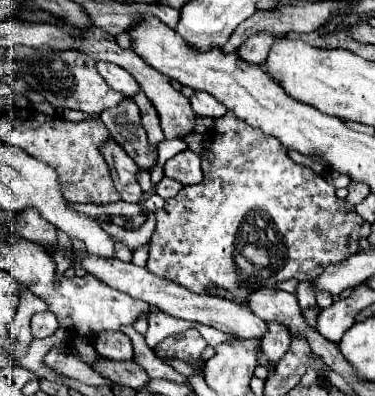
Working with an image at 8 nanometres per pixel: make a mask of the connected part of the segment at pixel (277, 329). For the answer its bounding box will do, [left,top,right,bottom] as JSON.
[261,324,291,364]

